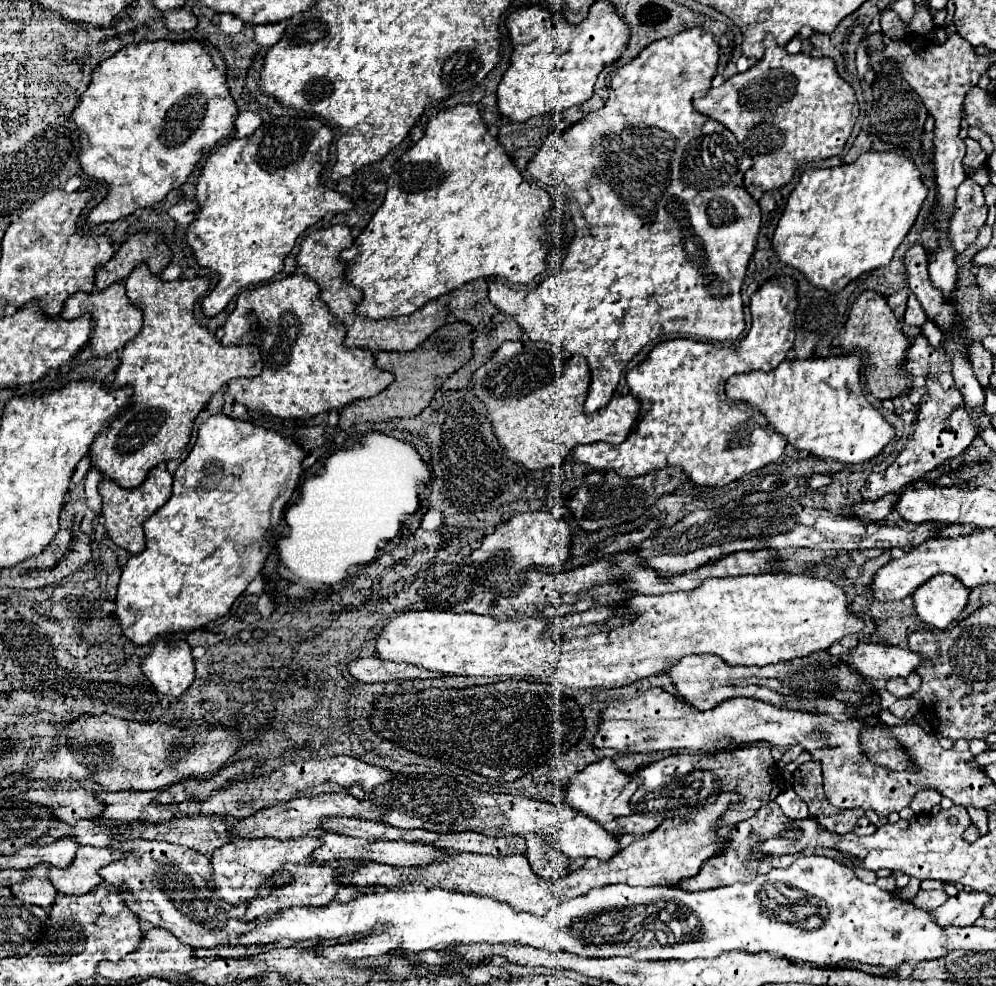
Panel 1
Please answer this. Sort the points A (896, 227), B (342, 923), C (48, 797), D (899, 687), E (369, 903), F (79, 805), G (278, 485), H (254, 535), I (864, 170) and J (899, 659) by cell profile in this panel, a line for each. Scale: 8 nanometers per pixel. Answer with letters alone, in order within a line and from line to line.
A I
B E
C F
D
G H
J

